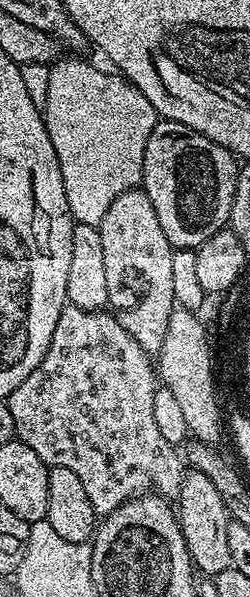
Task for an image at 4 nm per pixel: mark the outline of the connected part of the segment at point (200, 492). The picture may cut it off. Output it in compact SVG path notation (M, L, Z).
M196 471L186 472L181 489L175 498L176 516L180 521L183 539L196 570L206 573L209 579L216 578L218 573L227 571L233 564L231 547L227 544L227 527L231 520L227 507L220 497L215 483L207 475Z

